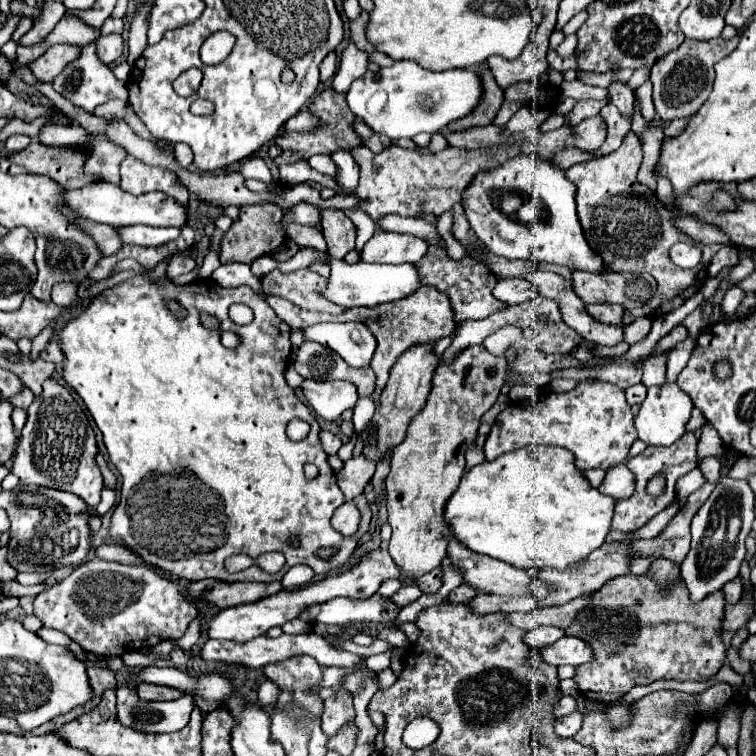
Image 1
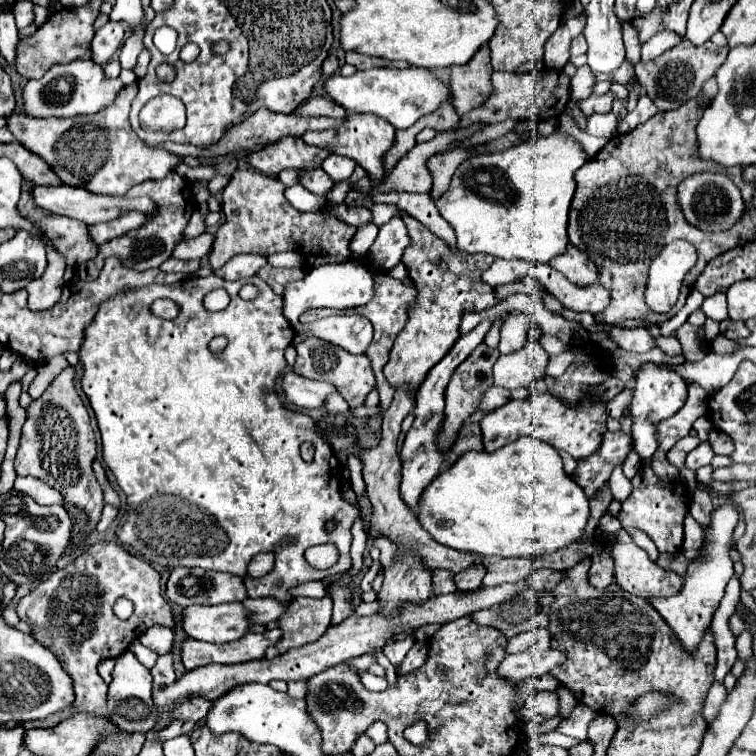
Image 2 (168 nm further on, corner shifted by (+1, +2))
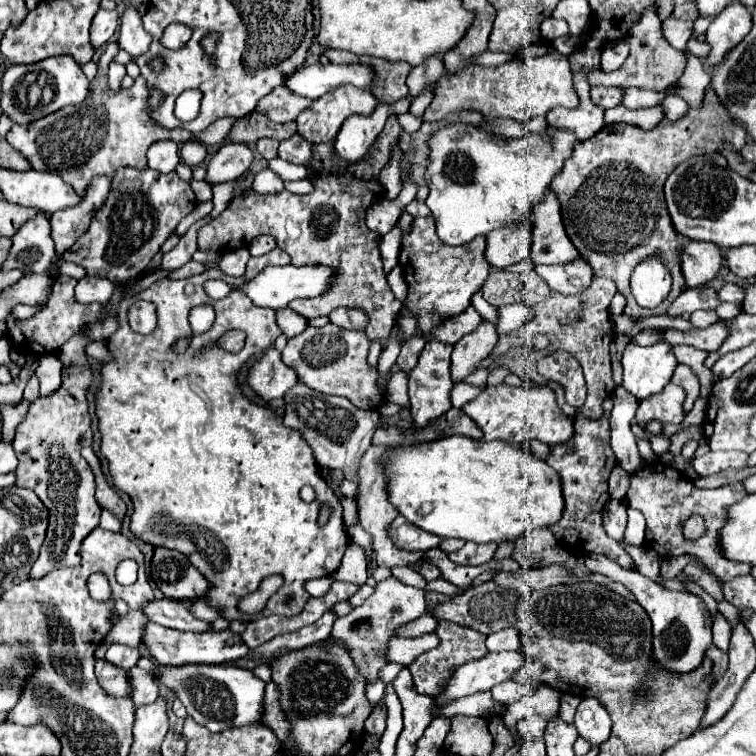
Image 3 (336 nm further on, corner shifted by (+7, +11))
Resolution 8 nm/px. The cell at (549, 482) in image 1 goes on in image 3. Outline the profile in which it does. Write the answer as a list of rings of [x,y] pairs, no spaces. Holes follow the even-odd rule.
[[[453,435],[431,443],[395,447],[383,463],[389,479],[389,501],[409,523],[439,537],[457,537],[473,543],[515,541],[527,531],[555,525],[563,513],[565,499],[561,493],[561,475],[543,459],[535,457],[529,447],[523,449],[519,445],[509,445],[507,441],[483,441]]]

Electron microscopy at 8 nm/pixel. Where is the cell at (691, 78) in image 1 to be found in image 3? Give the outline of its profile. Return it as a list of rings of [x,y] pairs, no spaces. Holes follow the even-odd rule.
[[[645,9],[645,13],[641,15],[641,19],[629,29],[627,35],[627,43],[629,43],[629,57],[625,61],[625,65],[621,65],[621,69],[611,71],[611,73],[603,73],[599,69],[589,71],[587,73],[587,81],[589,85],[613,85],[613,87],[641,87],[641,89],[651,89],[651,91],[665,91],[671,83],[675,83],[687,65],[687,53],[673,49],[663,33],[661,33],[661,25],[659,25],[659,11],[653,9]]]

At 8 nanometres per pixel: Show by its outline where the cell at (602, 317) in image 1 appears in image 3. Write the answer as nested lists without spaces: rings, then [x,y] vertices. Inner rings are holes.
[[[577,259],[567,265],[537,265],[535,271],[553,291],[565,295],[583,293],[593,281],[593,273],[585,259]]]

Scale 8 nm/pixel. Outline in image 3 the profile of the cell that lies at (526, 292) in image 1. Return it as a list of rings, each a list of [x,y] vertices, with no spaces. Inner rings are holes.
[[[523,223],[513,229],[497,229],[487,235],[485,261],[493,267],[509,267],[523,261],[531,249],[531,225]]]

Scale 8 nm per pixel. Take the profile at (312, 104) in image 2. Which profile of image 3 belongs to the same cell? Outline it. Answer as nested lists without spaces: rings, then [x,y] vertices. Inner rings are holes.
[[[277,87],[257,103],[257,111],[265,113],[275,123],[287,123],[287,121],[295,121],[297,115],[309,109],[311,105],[313,99],[295,97],[287,89]]]

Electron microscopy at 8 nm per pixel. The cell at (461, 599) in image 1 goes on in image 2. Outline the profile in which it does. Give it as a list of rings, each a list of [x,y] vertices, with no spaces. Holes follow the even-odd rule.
[[[473,564],[467,570],[461,570],[459,574],[455,574],[457,590],[477,590],[481,586],[485,572],[487,572],[485,564]]]

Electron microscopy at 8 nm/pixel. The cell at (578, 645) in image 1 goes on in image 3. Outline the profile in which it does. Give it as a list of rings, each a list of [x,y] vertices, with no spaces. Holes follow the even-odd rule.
[[[505,651],[505,653],[487,653],[485,659],[469,661],[461,665],[451,681],[447,683],[447,689],[441,697],[437,697],[437,705],[445,705],[453,699],[473,695],[477,691],[491,689],[493,685],[507,681],[513,677],[513,673],[525,663],[525,657],[521,657],[521,651]]]

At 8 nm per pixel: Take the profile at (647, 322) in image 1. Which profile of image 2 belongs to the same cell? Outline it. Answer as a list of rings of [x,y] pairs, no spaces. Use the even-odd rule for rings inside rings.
[[[674,335],[669,337],[656,337],[655,343],[656,346],[659,347],[666,354],[677,355],[682,352],[681,344]]]

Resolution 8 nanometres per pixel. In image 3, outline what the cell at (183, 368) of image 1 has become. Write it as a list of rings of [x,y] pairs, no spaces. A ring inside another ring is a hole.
[[[207,267],[205,273],[181,281],[161,279],[145,291],[121,301],[117,311],[119,331],[107,339],[107,349],[113,353],[113,359],[101,365],[101,387],[95,393],[101,453],[109,461],[113,485],[131,497],[131,533],[153,547],[165,545],[165,549],[177,549],[185,553],[205,577],[217,583],[217,589],[211,589],[207,599],[213,605],[223,607],[225,619],[241,619],[247,623],[255,621],[253,615],[239,611],[239,601],[253,593],[261,579],[271,573],[283,575],[284,582],[267,601],[265,609],[259,611],[261,617],[271,613],[297,615],[309,599],[303,583],[307,579],[333,575],[341,565],[343,553],[349,545],[349,537],[343,533],[343,507],[329,489],[327,481],[319,475],[319,465],[301,433],[297,433],[297,429],[285,427],[283,417],[275,415],[275,411],[269,407],[259,407],[247,399],[237,383],[243,363],[247,363],[255,353],[263,353],[273,347],[275,339],[281,335],[281,329],[277,329],[277,317],[273,317],[275,311],[255,307],[249,297],[241,293],[241,289],[223,299],[211,299],[203,289],[203,283],[209,279],[221,279],[235,287],[245,285],[243,277],[227,277],[217,267]],[[137,299],[153,301],[157,305],[159,323],[151,335],[131,333],[127,325],[127,309]],[[197,305],[213,305],[217,313],[215,325],[201,335],[193,335],[189,325],[189,311]],[[233,329],[245,331],[247,335],[245,347],[239,353],[229,353],[219,347],[219,339]],[[179,337],[191,339],[187,353],[181,357],[171,353],[171,345]],[[121,345],[129,347],[129,351],[119,357]],[[303,485],[311,485],[315,489],[317,499],[313,503],[305,503],[299,497]],[[323,501],[331,503],[333,513],[329,525],[319,529],[317,513]]]

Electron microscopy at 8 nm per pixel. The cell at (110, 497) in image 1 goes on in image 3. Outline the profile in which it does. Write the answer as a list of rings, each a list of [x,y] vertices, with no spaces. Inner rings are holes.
[[[109,509],[101,511],[101,523],[103,529],[111,529],[111,531],[121,531],[121,523],[117,521],[117,517],[113,517],[113,513],[109,513]]]

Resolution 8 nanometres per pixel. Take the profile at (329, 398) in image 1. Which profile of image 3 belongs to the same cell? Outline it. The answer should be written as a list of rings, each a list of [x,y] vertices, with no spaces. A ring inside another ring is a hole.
[[[271,347],[259,363],[253,365],[253,369],[249,371],[249,379],[247,379],[249,387],[261,395],[263,399],[271,401],[271,399],[279,399],[285,397],[285,393],[299,383],[299,377],[293,369],[289,369],[283,361],[281,361],[281,353]]]

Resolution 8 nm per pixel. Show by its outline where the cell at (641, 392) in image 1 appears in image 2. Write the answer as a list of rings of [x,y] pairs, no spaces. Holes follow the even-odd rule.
[[[623,390],[621,394],[617,394],[617,396],[609,402],[607,414],[609,414],[611,418],[617,418],[617,420],[619,420],[619,418],[623,416],[623,410],[627,408],[629,400],[631,400],[631,392],[629,392],[629,390]]]

